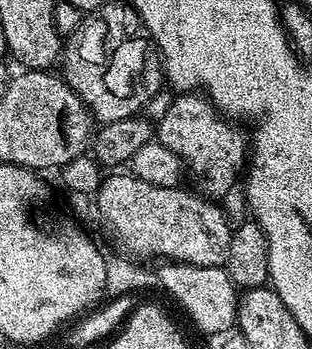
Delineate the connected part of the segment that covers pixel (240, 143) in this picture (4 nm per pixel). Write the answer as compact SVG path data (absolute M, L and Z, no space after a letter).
M191 91L175 96L164 119L157 121L156 140L182 160L185 172L194 176L193 188L201 196L222 199L218 197L224 196L237 181L239 184L248 159L247 134L237 128L241 129L223 117L205 96Z

